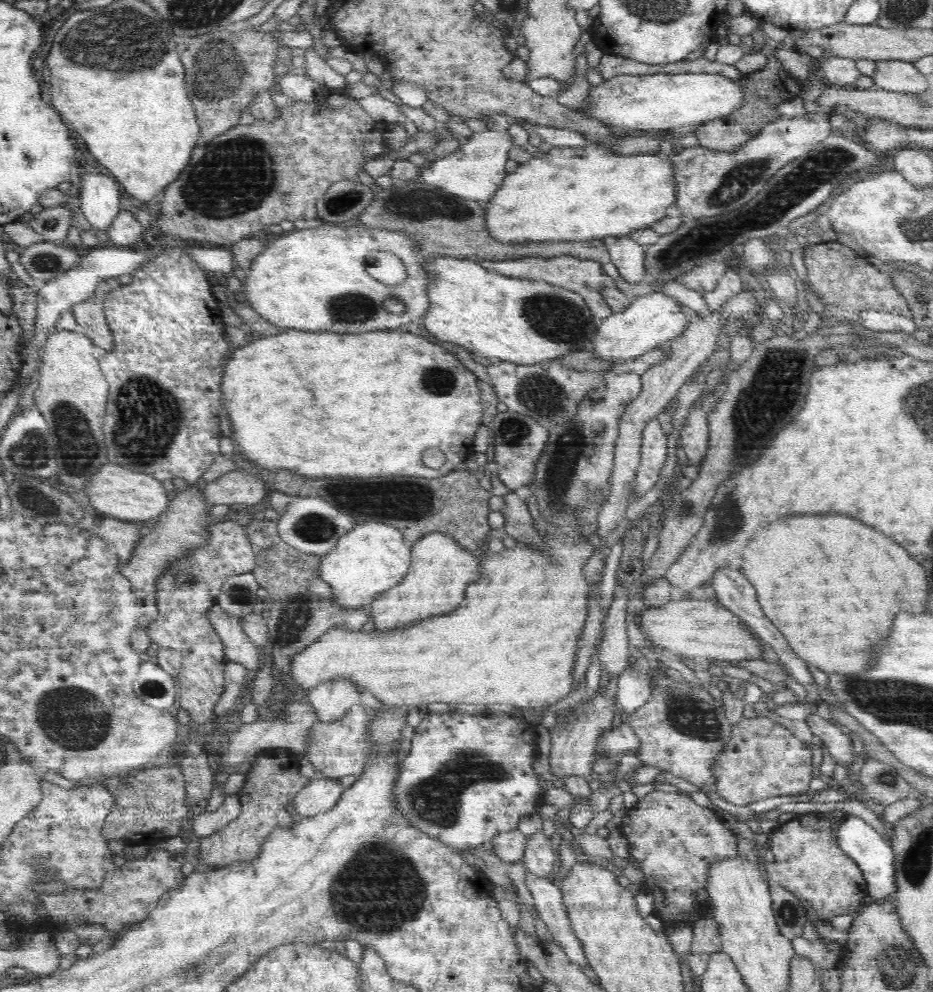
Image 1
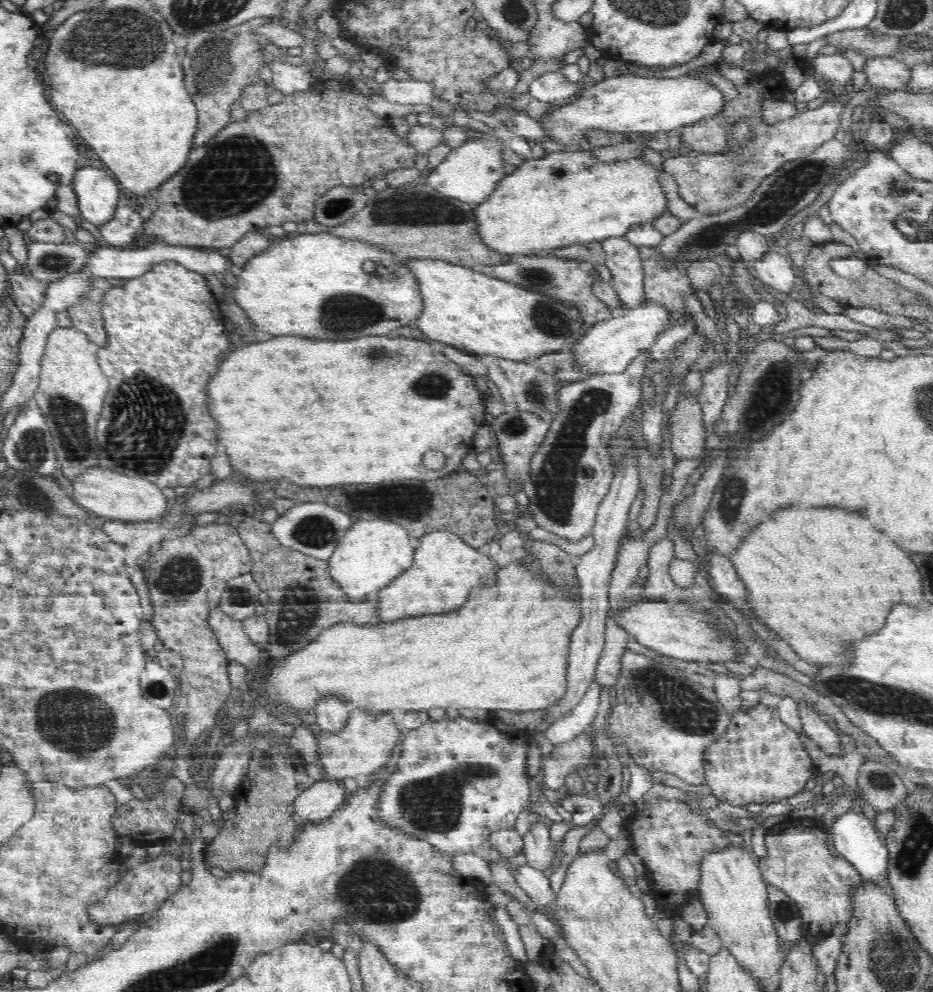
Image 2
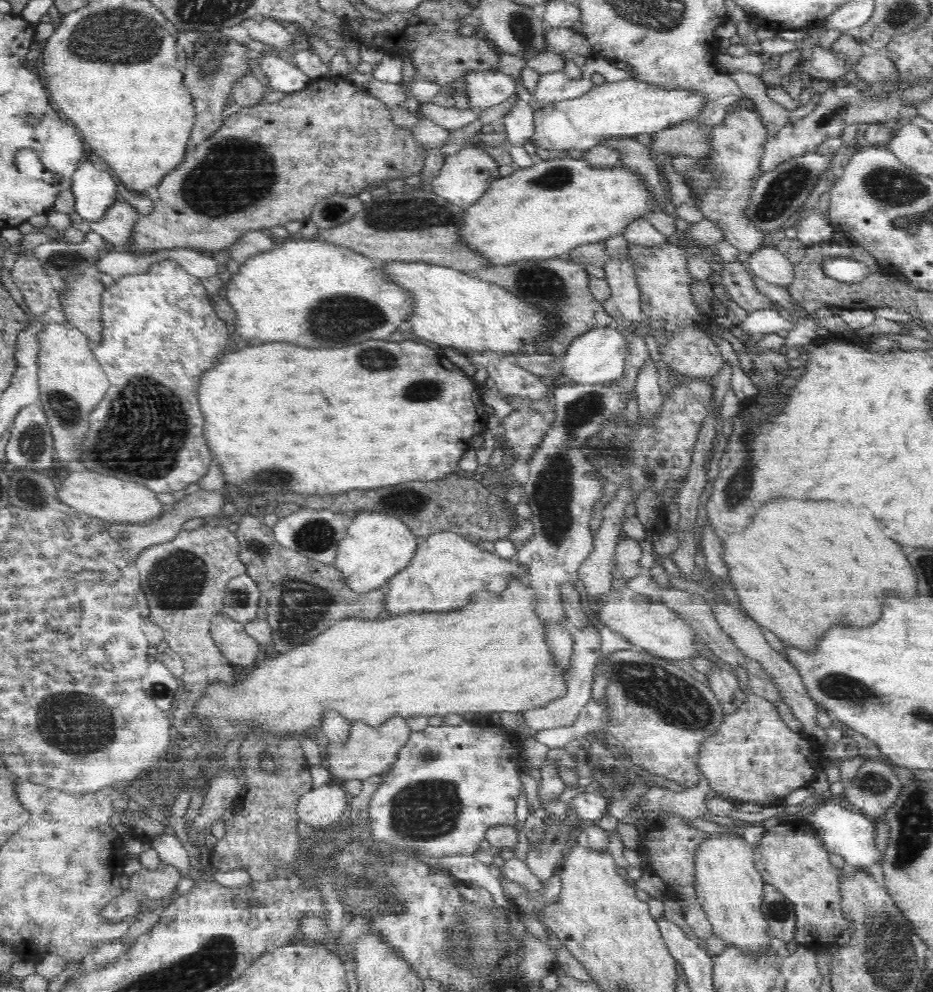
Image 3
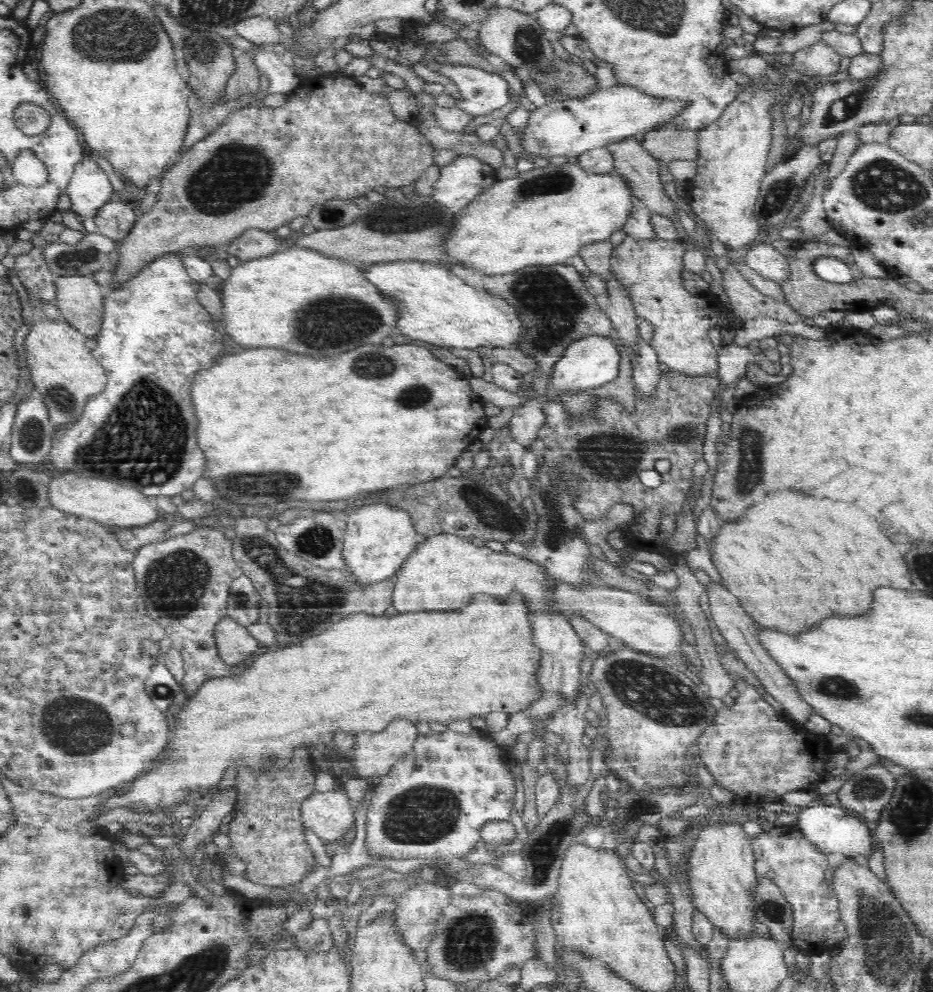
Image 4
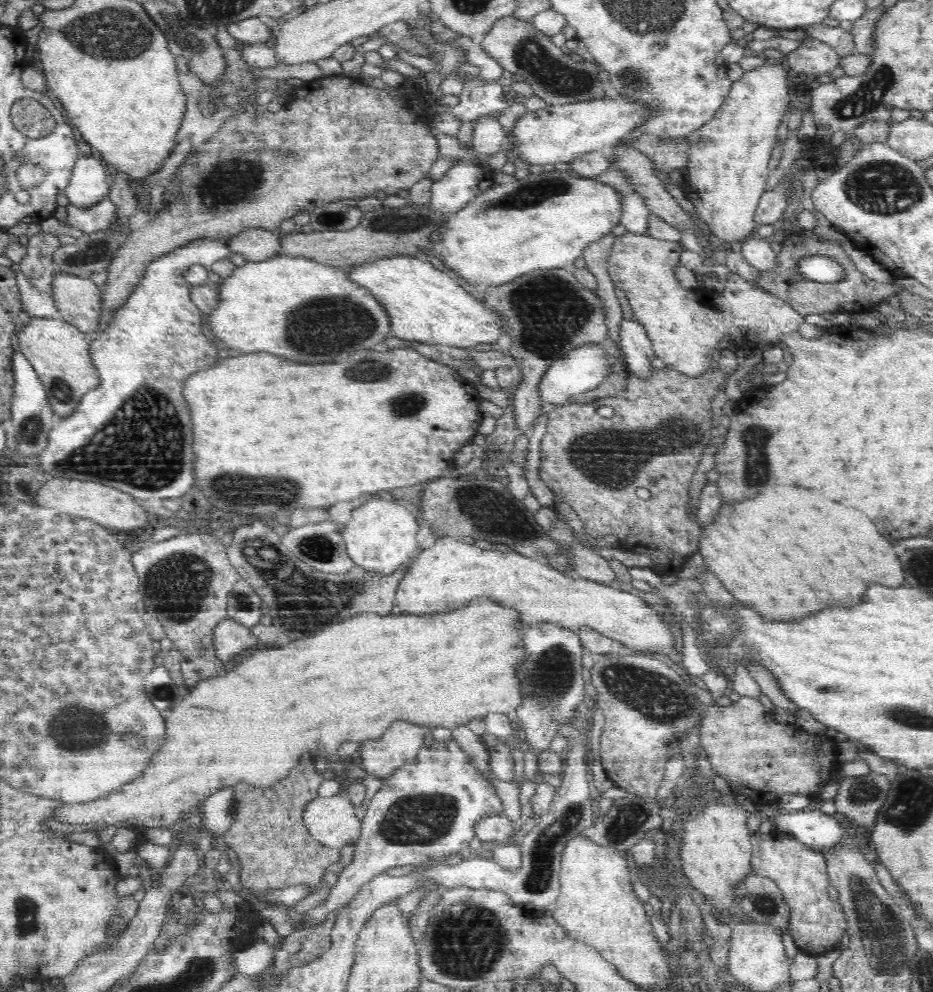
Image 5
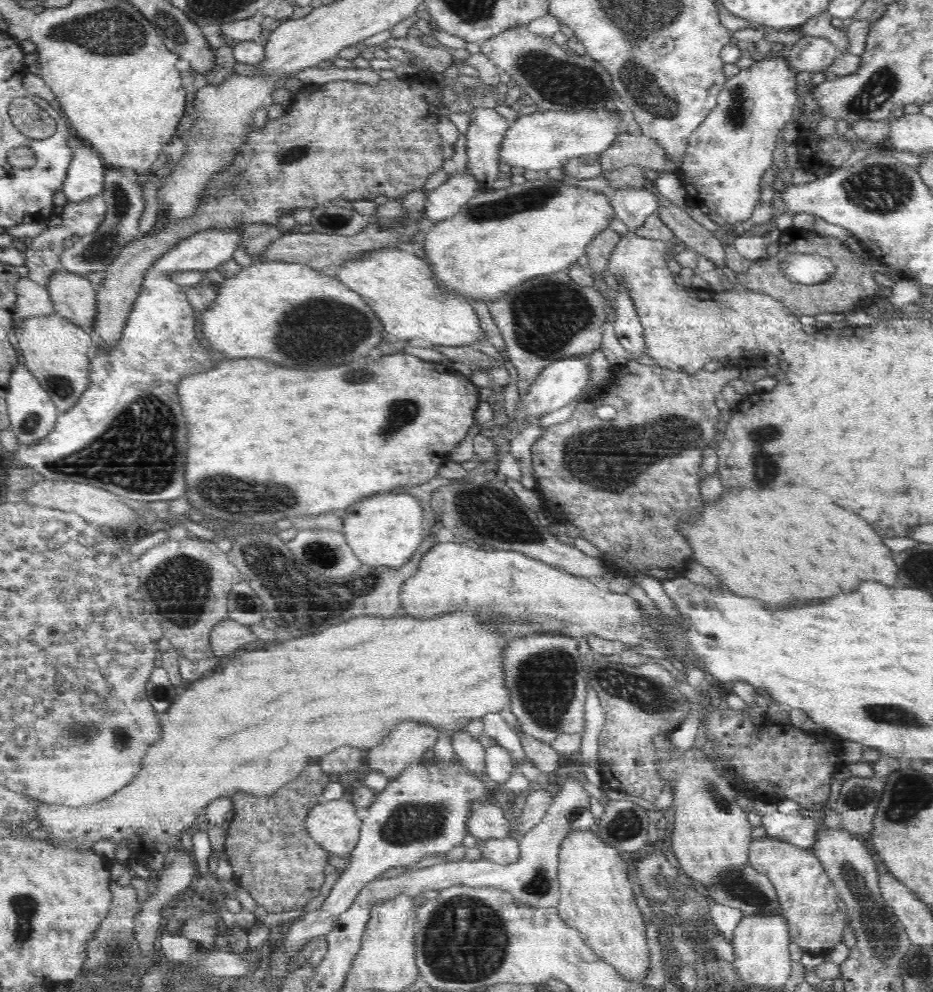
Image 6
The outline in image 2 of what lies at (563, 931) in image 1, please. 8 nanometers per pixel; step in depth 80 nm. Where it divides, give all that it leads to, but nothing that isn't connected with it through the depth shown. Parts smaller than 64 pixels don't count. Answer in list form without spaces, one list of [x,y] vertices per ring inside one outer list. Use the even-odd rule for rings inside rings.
[[[526,864],[509,869],[518,886],[527,894],[529,903],[538,906],[550,906],[556,900],[556,893],[550,887],[548,873],[532,868]]]

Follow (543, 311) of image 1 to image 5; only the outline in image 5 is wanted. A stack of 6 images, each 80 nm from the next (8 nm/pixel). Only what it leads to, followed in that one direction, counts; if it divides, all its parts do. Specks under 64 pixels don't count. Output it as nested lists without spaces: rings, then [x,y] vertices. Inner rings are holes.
[[[408,256],[384,257],[378,260],[353,265],[347,268],[350,279],[354,283],[364,286],[368,293],[375,296],[376,303],[388,311],[391,320],[390,335],[404,340],[415,340],[419,343],[430,342],[433,346],[459,347],[460,349],[474,348],[474,344],[492,344],[498,340],[502,330],[502,320],[498,314],[494,316],[492,310],[478,304],[468,292],[454,278],[440,272],[429,261],[422,258]]]

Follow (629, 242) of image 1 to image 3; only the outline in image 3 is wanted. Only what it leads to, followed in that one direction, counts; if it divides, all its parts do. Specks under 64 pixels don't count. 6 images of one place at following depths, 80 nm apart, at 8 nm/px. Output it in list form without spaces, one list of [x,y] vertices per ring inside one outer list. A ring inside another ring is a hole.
[[[616,235],[604,240],[607,256],[611,259],[604,266],[605,279],[612,296],[602,302],[604,311],[612,316],[619,330],[629,332],[633,324],[643,318],[640,309],[640,288],[633,273],[625,236]]]

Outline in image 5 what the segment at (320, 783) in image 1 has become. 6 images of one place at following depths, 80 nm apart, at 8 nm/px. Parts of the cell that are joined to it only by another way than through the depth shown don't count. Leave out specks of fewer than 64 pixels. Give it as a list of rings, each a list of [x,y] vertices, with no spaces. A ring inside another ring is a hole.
[[[344,793],[330,798],[318,796],[305,807],[303,820],[309,834],[319,844],[340,850],[359,840],[361,821],[355,811]]]

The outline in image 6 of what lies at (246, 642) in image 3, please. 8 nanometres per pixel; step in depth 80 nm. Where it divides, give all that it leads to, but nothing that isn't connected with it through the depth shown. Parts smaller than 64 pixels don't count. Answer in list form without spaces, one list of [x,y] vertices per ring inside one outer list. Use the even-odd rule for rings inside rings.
[[[230,618],[216,624],[210,638],[211,649],[216,657],[225,657],[234,650],[240,650],[242,646],[248,646],[256,640],[258,636],[251,631],[248,625],[243,625]]]

